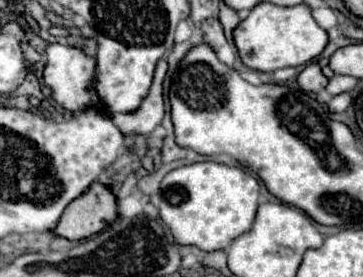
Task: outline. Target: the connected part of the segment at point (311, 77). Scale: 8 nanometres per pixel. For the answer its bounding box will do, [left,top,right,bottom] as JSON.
[298,61,328,91]

